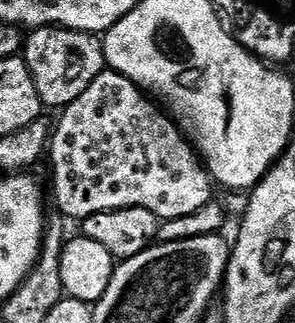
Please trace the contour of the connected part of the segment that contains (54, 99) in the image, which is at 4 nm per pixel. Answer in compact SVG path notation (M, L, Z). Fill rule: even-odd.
M56 27L42 28L31 33L28 45L22 48L24 61L28 63L30 74L34 78L34 86L40 95L41 105L45 109L69 108L86 90L90 90L90 82L98 78L106 70L103 43L95 35L86 32L70 32ZM54 50L86 50L86 56L78 60L70 60L66 56L54 60Z

